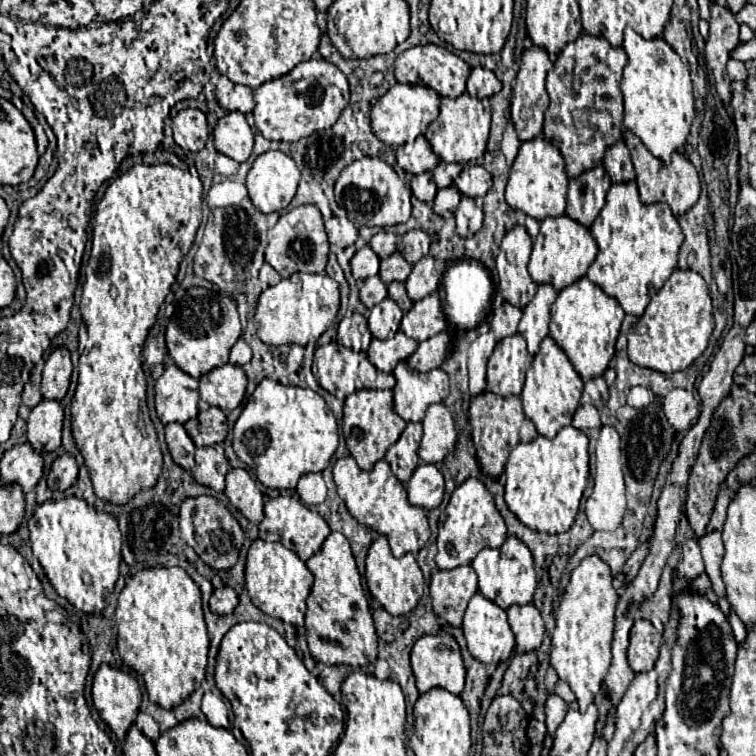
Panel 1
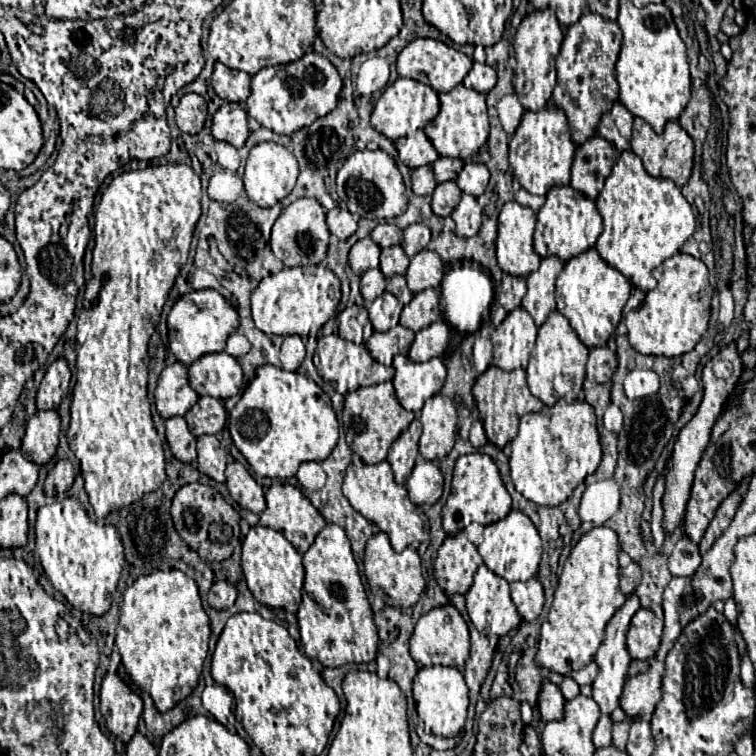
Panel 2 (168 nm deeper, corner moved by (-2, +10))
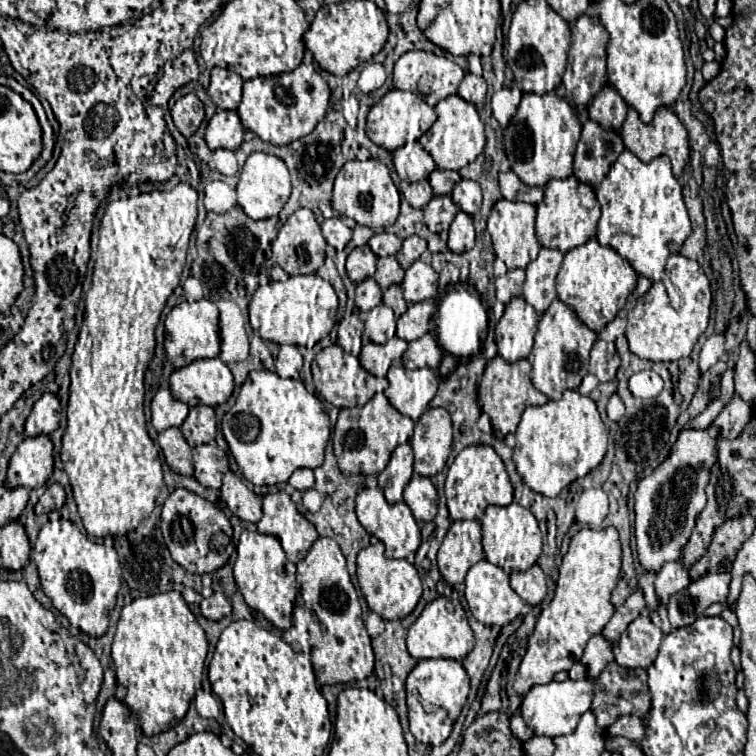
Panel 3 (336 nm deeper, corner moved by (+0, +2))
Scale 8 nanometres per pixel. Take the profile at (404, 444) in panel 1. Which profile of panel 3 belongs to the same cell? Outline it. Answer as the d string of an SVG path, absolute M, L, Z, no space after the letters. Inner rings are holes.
M400 444L388 462L388 466L378 474L378 484L384 486L384 496L388 502L400 502L402 492L406 484L412 478L412 464L414 464L414 452L412 444Z

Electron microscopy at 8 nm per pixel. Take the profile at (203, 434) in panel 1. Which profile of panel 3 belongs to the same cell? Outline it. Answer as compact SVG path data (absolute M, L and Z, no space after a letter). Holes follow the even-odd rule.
M192 406L188 418L180 426L182 436L190 446L208 444L216 438L216 412L212 406Z

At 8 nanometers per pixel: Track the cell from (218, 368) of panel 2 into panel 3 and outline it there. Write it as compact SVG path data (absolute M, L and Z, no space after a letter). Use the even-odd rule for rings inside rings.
M220 358L194 360L192 364L174 370L170 376L174 398L188 406L218 406L228 402L234 390L234 376Z

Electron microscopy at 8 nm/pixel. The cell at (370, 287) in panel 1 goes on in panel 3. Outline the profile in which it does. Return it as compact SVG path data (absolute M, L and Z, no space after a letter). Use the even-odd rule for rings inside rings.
M366 278L356 286L356 306L362 312L372 310L374 306L378 306L382 302L382 290L376 284L374 278Z

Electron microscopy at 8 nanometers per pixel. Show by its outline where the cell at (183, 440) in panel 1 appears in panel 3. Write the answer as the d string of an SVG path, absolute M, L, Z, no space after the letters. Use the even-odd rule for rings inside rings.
M168 428L164 432L160 432L158 436L158 444L164 452L164 458L168 462L168 466L182 474L182 476L192 476L194 474L194 466L192 466L192 450L188 446L188 442L184 440L180 428Z

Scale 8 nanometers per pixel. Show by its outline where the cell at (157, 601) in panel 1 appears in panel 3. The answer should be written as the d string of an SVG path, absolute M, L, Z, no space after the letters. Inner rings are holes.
M178 590L134 598L122 608L112 642L116 680L126 688L124 702L136 712L146 736L176 726L200 688L208 652L206 632Z

